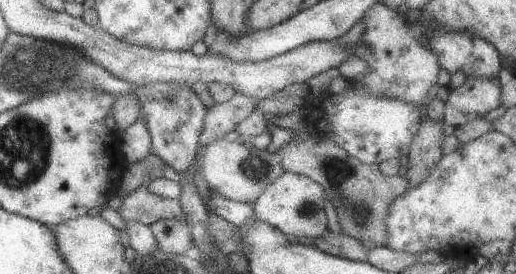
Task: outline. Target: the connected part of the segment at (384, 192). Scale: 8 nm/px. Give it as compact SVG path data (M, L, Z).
M315 135L303 142L293 142L290 138L274 153L283 171L305 175L322 186L324 198L331 202L343 234L359 241L371 241L377 247L384 246L386 230L383 217L389 203L406 191L406 176L382 175L376 164L359 162L336 144Z

